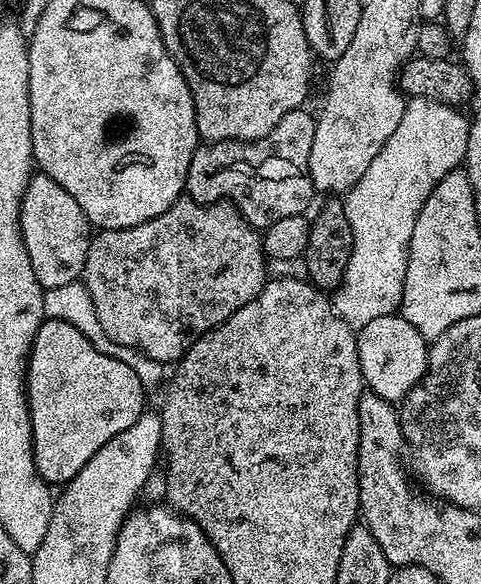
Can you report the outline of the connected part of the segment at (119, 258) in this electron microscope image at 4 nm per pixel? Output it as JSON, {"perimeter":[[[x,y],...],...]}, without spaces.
{"perimeter":[[[183,196],[172,204],[172,208],[168,208],[168,212],[160,212],[160,216],[144,224],[136,224],[127,230],[98,230],[88,244],[88,256],[82,269],[81,281],[86,283],[90,293],[98,329],[105,337],[106,334],[110,337],[109,341],[113,345],[127,346],[137,350],[145,358],[151,358],[163,364],[174,364],[179,358],[183,358],[188,348],[192,348],[192,344],[196,344],[196,340],[203,338],[210,330],[215,330],[220,323],[228,320],[228,316],[232,316],[232,312],[244,308],[244,304],[248,304],[262,291],[268,281],[268,259],[266,253],[262,251],[259,231],[246,223],[237,206],[227,201],[207,204],[192,200],[189,196]]]}

